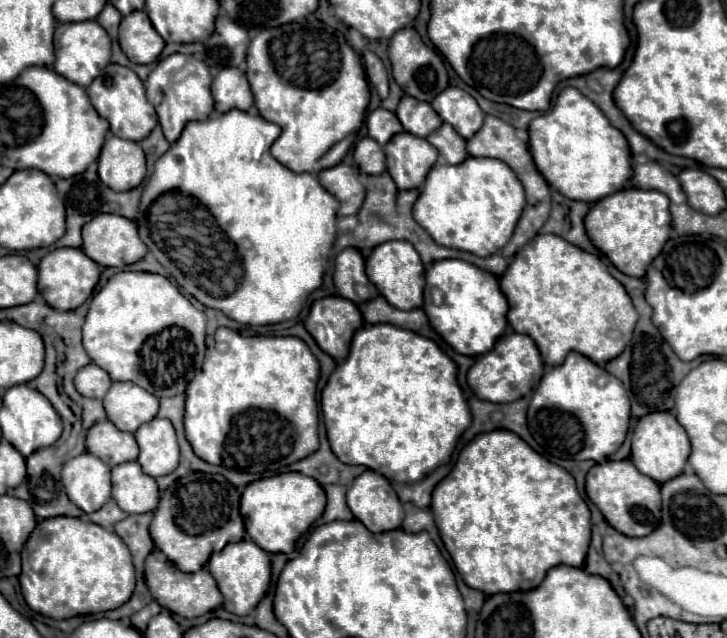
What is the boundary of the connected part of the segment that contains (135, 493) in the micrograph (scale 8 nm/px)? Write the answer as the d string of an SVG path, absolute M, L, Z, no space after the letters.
M124 462L112 468L114 500L126 514L152 512L158 506L158 486L144 474L138 462Z

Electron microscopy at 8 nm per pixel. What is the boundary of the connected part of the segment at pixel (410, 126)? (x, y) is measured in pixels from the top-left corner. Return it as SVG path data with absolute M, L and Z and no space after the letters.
M404 96L400 100L396 116L402 122L406 132L420 138L426 138L434 128L442 124L440 116L434 112L434 108L430 108L428 102L422 104L420 100L414 100L412 96Z

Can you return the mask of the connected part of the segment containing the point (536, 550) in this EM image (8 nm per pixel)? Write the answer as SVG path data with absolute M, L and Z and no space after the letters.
M492 430L486 434L478 434L460 454L458 460L454 464L454 468L450 470L450 474L434 488L432 492L432 506L430 506L432 514L434 514L434 522L438 528L438 534L458 570L458 574L462 576L462 580L466 582L466 586L480 590L484 594L498 594L498 592L518 592L518 590L534 590L546 576L546 572L554 566L566 564L566 566L582 566L584 558L586 558L586 550L590 544L590 510L586 506L586 502L582 500L582 496L576 490L576 482L574 478L558 464L552 464L550 460L546 460L544 456L536 454L518 434L510 432L510 430Z

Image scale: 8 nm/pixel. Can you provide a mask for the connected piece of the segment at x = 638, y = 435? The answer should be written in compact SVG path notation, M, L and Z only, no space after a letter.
M650 412L636 422L634 432L632 432L630 460L642 474L650 476L654 482L662 484L662 482L672 480L674 476L682 474L688 456L690 456L688 434L678 424L678 420L672 412Z

